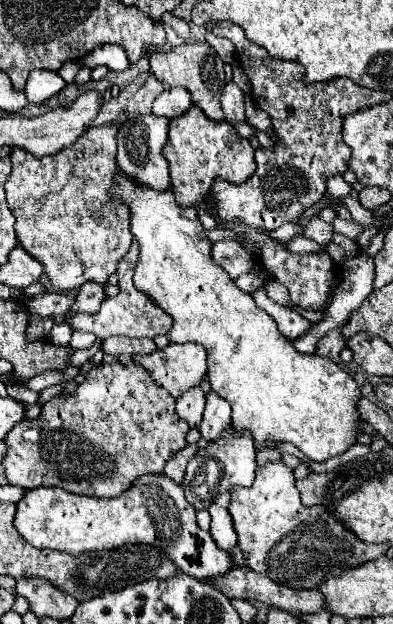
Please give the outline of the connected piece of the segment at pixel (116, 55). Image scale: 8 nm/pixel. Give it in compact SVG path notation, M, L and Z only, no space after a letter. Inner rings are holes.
M102 45L102 47L96 47L94 51L90 51L90 55L86 55L82 61L80 61L84 67L108 67L112 73L120 73L128 67L128 59L126 59L126 53L122 51L122 47L116 47L116 45Z

